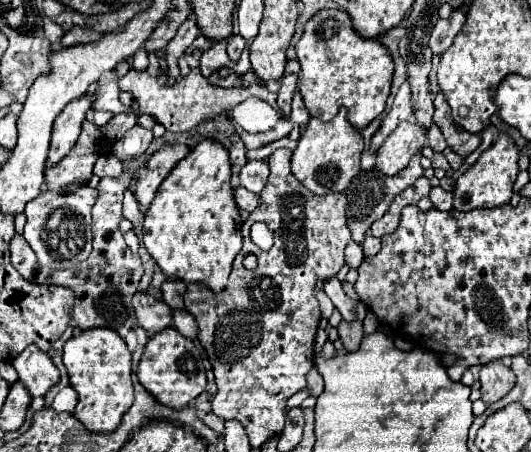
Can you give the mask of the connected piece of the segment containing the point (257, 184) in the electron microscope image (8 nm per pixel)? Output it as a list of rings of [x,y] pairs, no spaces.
[[[263,160],[247,162],[239,174],[241,186],[247,188],[249,192],[255,192],[255,194],[259,194],[263,190],[263,186],[267,184],[267,176],[269,176],[269,166]]]

